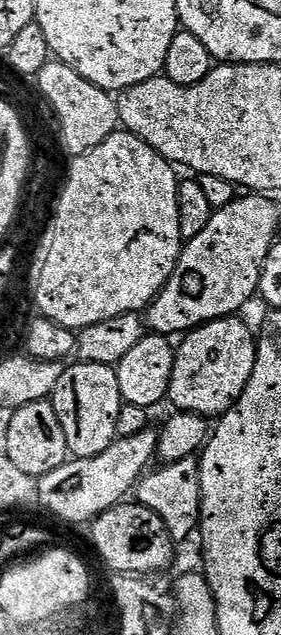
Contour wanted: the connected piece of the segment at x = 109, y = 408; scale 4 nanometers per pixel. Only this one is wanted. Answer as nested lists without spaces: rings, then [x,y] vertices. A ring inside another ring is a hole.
[[[74,361],[69,366],[63,370],[52,396],[56,417],[60,421],[60,429],[64,429],[67,452],[76,459],[95,459],[97,455],[104,453],[106,449],[112,446],[115,439],[119,438],[116,421],[120,421],[120,409],[123,401],[118,373],[114,367],[99,363]]]

